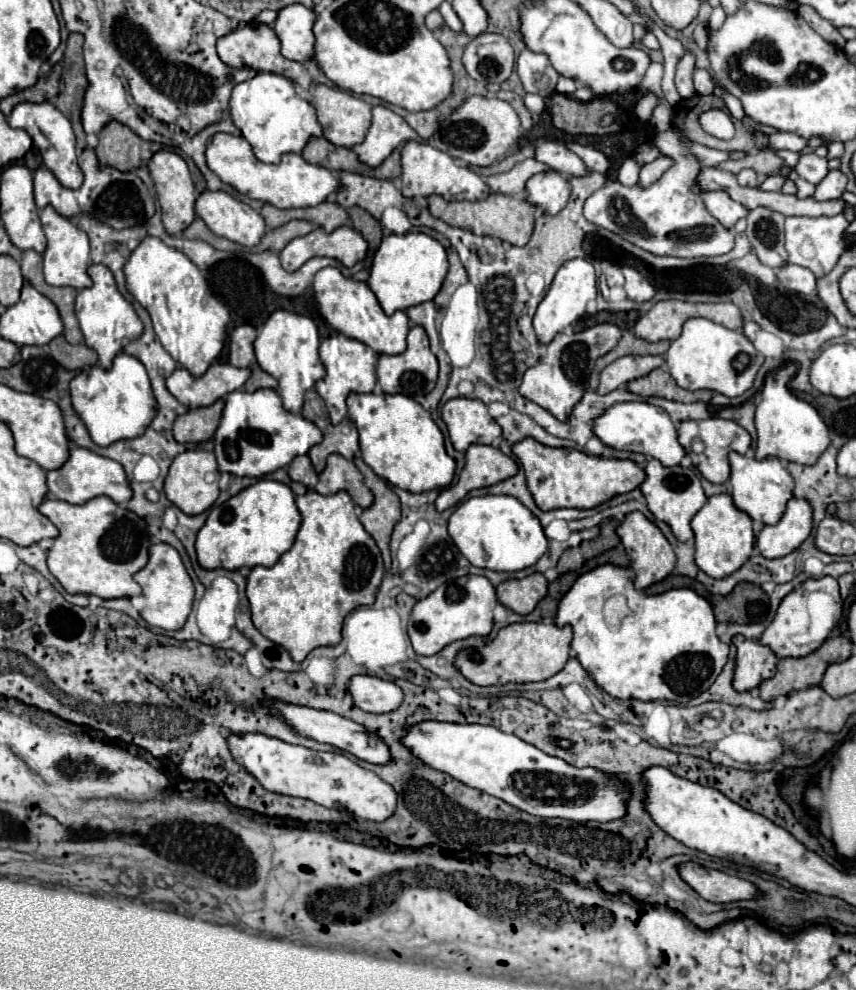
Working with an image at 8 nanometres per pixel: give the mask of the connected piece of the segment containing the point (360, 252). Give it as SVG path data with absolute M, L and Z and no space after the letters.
M341 226L327 234L321 228L291 240L279 254L287 272L299 270L313 256L329 256L341 260L345 266L355 266L367 254L365 238L351 226Z

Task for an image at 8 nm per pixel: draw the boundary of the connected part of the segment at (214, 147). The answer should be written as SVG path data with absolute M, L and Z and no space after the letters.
M215 134L207 146L209 168L227 184L231 184L241 194L273 204L277 208L307 208L317 206L329 198L329 194L341 188L341 182L331 170L319 164L309 164L301 154L283 154L279 164L263 164L255 158L249 142L243 136Z

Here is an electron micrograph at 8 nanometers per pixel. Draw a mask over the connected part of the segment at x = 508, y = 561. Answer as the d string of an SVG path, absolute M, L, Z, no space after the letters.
M475 496L465 500L449 518L449 536L459 552L477 568L517 572L533 566L547 552L547 538L539 520L509 496Z

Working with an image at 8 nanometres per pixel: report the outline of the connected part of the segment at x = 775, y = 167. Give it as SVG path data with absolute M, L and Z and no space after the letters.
M769 148L757 150L755 154L745 154L745 158L741 158L741 160L727 160L727 162L719 164L721 170L733 172L733 174L739 174L739 170L743 170L743 168L753 168L755 172L765 174L765 176L777 174L783 166L785 166L785 162Z

